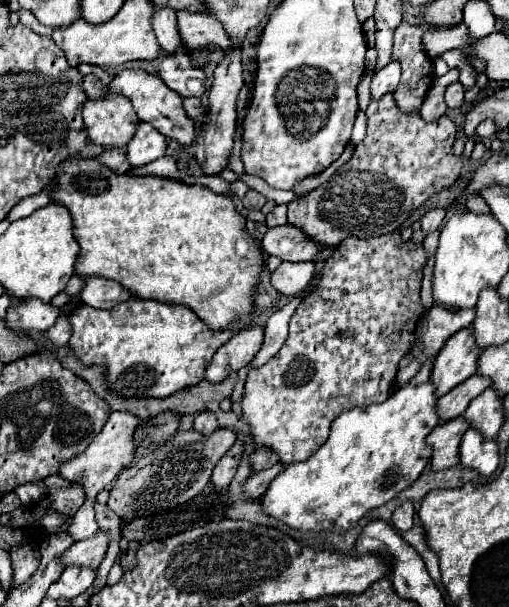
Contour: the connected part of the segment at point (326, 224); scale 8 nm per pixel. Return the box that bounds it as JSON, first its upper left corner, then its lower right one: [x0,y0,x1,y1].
[289,93,461,247]

